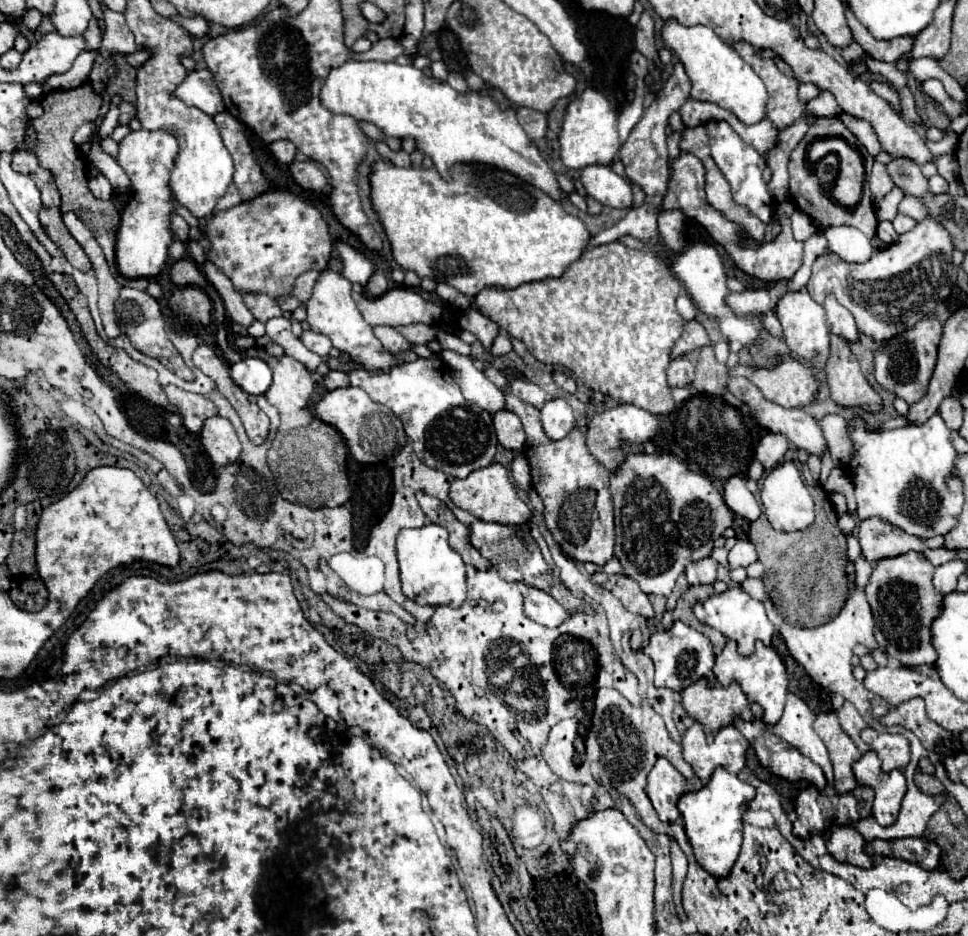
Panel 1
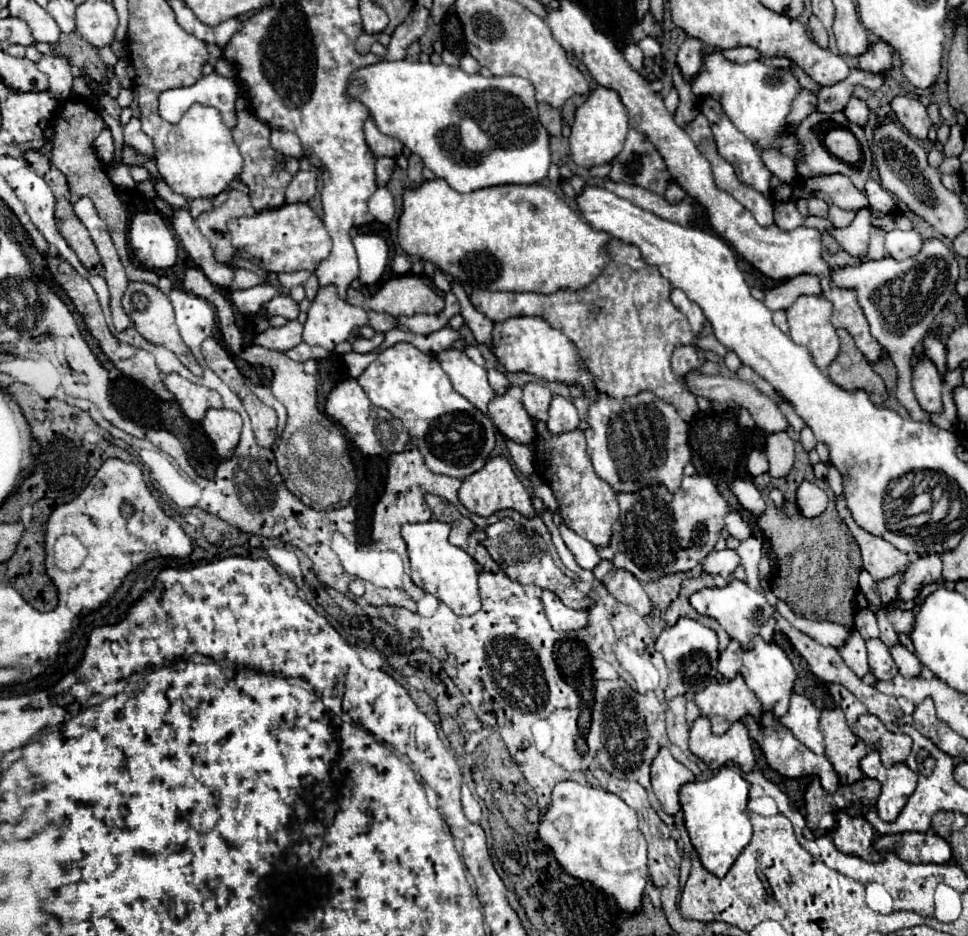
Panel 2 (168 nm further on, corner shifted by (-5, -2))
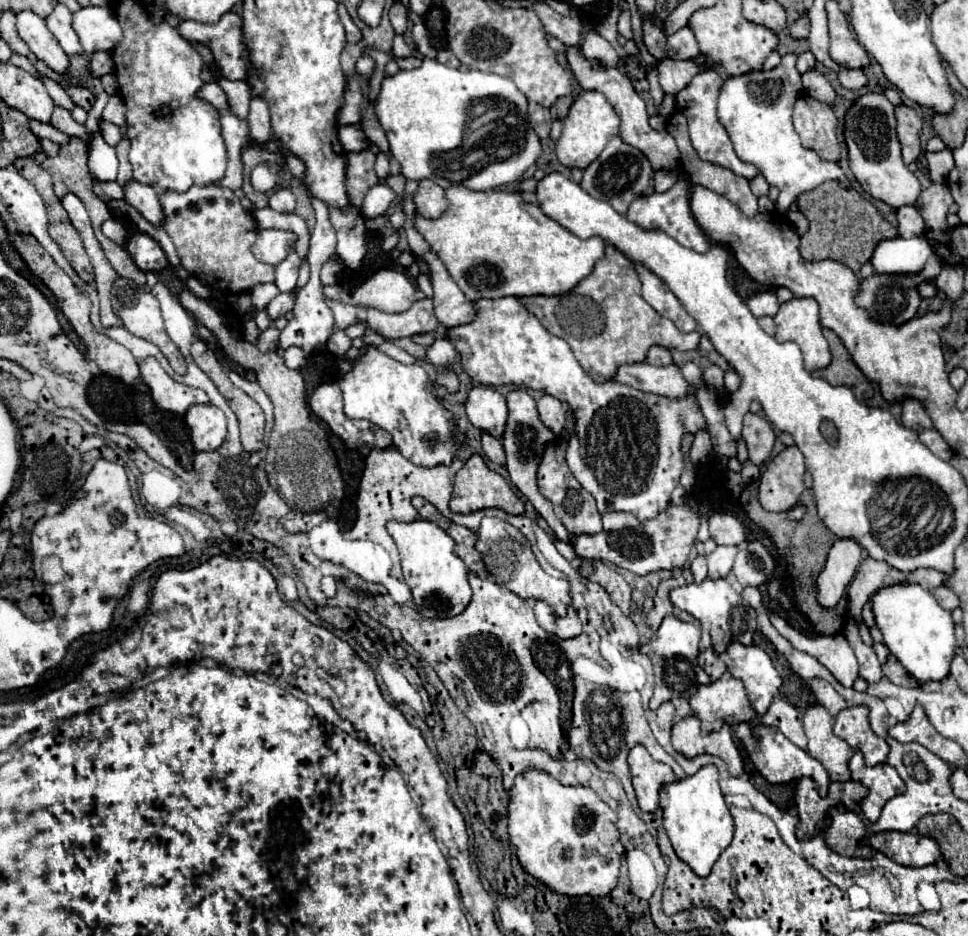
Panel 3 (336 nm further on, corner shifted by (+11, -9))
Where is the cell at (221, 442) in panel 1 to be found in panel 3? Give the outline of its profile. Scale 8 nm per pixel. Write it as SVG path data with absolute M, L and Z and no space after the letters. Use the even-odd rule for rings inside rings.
M192 405L184 415L196 451L214 451L226 437L226 417L216 405Z

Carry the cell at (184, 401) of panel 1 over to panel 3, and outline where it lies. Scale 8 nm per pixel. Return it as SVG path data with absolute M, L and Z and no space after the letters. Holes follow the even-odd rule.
M146 357L138 365L140 365L140 375L144 383L150 387L152 399L160 409L184 415L190 405L208 403L208 395L202 389L174 381L154 357Z

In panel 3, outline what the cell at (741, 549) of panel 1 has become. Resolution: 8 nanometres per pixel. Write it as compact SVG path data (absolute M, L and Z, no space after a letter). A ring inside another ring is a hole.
M744 587L742 597L748 601L748 605L752 605L754 609L758 609L762 605L762 593L756 587Z

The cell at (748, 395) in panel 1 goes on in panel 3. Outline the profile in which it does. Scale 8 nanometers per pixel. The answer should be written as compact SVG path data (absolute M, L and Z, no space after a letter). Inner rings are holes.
M646 361L632 365L626 363L618 367L618 371L614 373L614 381L626 383L646 393L668 395L668 397L684 397L688 393L688 383L676 365L654 367L648 365Z

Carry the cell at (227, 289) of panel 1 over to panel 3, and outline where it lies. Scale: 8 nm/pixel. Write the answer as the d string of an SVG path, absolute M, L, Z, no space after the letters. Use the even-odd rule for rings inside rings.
M130 179L124 187L124 199L136 207L136 211L146 219L150 221L152 225L160 225L162 219L164 219L164 213L162 213L162 207L160 207L160 201L158 201L158 193L154 191L154 187L150 185L144 185L136 179Z

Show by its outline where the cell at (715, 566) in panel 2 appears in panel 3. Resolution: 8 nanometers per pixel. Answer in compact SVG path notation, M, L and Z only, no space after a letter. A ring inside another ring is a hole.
M718 545L712 555L708 555L708 577L710 579L720 579L726 577L734 565L734 557L738 553L738 547L728 547L728 545Z

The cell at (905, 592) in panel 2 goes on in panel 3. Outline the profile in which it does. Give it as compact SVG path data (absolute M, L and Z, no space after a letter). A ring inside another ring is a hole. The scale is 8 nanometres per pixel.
M916 569L908 575L908 583L918 583L922 585L924 589L936 589L940 585L944 585L948 579L948 575L936 571L936 569Z

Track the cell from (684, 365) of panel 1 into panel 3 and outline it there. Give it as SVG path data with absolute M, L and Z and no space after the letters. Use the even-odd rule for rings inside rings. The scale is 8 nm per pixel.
M654 345L654 347L650 347L650 351L646 355L646 363L650 363L650 365L672 365L674 361L672 361L672 355L668 349Z

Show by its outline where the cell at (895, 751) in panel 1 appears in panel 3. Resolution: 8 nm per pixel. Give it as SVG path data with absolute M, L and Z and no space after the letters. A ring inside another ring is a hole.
M846 707L836 715L834 721L834 735L844 739L852 749L860 749L868 765L878 765L886 761L890 747L870 729L868 707Z

